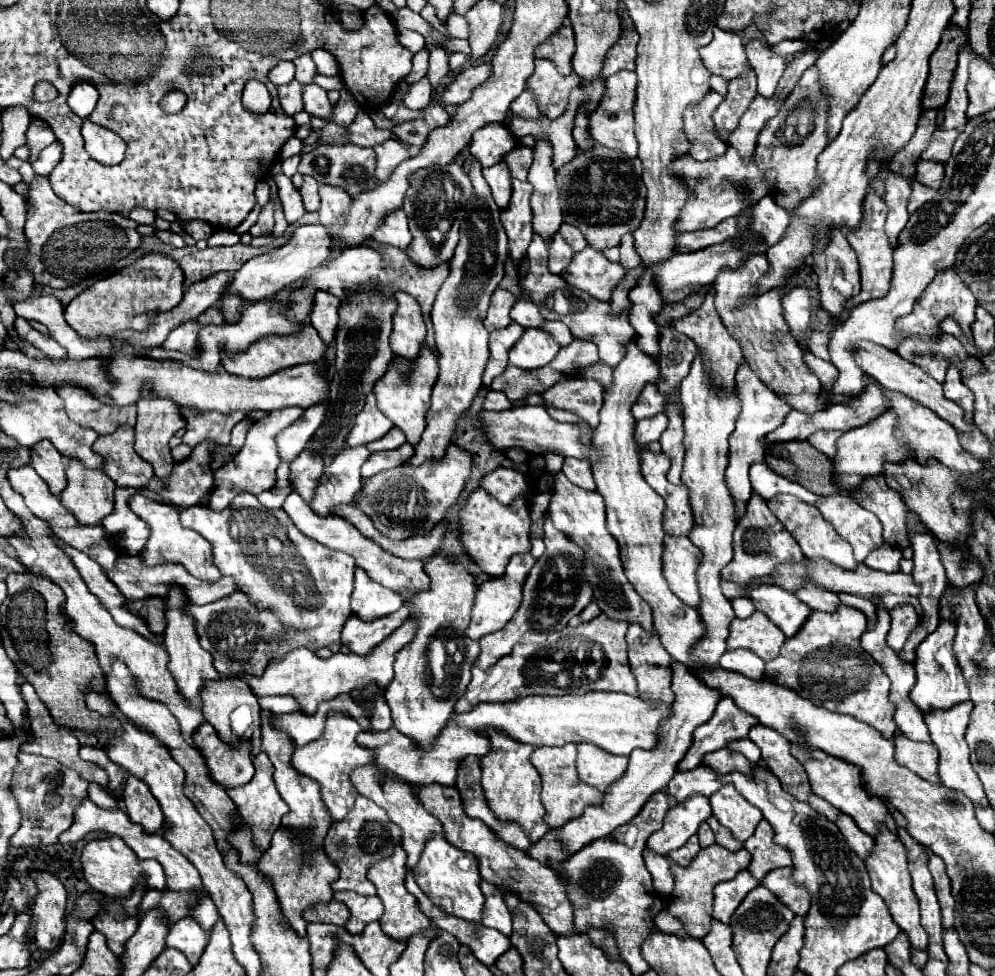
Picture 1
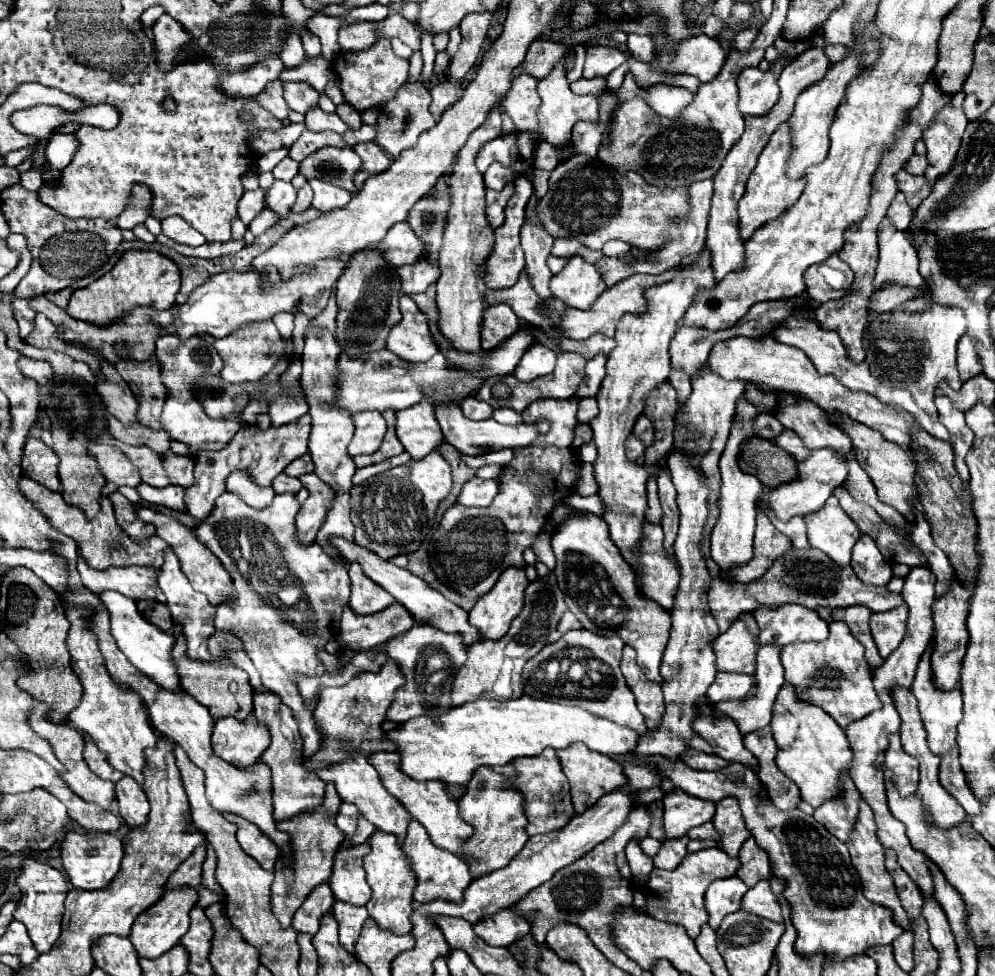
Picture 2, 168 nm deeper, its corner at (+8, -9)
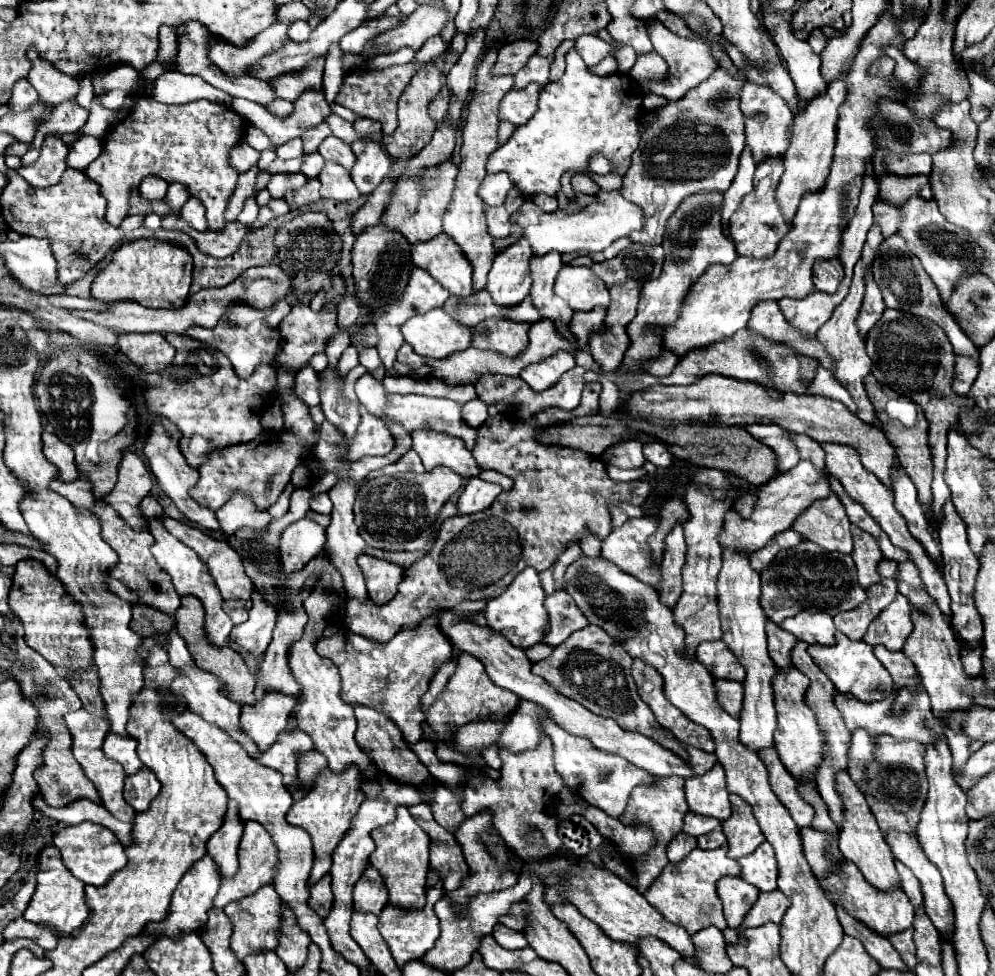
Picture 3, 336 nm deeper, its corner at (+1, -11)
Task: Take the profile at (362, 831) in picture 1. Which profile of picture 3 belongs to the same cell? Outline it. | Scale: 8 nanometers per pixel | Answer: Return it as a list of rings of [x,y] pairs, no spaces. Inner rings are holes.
[[[368,866],[354,886],[354,910],[372,912],[378,916],[386,904],[388,904],[388,888],[384,886],[384,878],[380,878],[378,870]]]

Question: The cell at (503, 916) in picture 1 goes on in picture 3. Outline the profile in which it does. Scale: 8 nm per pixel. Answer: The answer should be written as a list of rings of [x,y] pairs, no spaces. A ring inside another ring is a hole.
[[[496,924],[492,936],[496,938],[496,942],[498,942],[502,948],[508,948],[508,950],[518,950],[518,948],[526,948],[526,946],[528,946],[524,932],[510,930],[510,928],[506,928],[504,924]]]

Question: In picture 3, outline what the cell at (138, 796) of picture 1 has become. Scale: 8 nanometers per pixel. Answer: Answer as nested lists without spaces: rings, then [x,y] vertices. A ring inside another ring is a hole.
[[[146,766],[140,768],[136,774],[126,776],[126,784],[124,784],[124,798],[126,802],[136,810],[136,812],[144,812],[148,810],[152,798],[156,798],[156,794],[160,792],[160,782],[158,778],[152,774],[152,770],[148,770]]]

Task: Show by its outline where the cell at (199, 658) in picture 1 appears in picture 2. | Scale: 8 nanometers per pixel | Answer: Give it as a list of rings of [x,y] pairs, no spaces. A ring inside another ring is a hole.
[[[171,548],[165,552],[165,564],[161,566],[161,576],[159,576],[159,588],[163,590],[165,598],[167,598],[167,606],[171,610],[171,616],[173,616],[173,624],[181,628],[183,636],[185,636],[185,642],[187,642],[187,652],[185,656],[191,658],[191,660],[199,660],[199,662],[211,662],[211,656],[207,652],[207,638],[213,634],[215,626],[213,626],[213,620],[215,620],[215,606],[209,604],[209,600],[201,594],[201,592],[195,592],[189,584],[189,580],[185,578],[185,574],[181,572],[181,566],[179,566],[179,560],[177,556],[171,552]]]

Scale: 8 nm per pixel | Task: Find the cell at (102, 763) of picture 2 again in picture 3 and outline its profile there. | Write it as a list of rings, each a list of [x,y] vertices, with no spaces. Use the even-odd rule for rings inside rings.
[[[108,734],[102,750],[104,750],[104,754],[108,754],[108,758],[120,762],[124,766],[126,774],[134,774],[142,768],[142,762],[136,756],[136,738],[132,738],[132,736]]]

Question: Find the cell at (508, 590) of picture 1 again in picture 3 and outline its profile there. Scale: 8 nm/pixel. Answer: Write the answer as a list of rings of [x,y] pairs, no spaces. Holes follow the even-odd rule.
[[[528,568],[514,578],[514,582],[508,586],[504,594],[488,600],[488,606],[484,610],[488,626],[498,634],[504,634],[504,638],[508,638],[514,646],[526,650],[536,642],[542,642],[544,638],[544,630],[548,626],[548,612],[544,608],[544,598],[546,594],[542,590],[538,572]]]

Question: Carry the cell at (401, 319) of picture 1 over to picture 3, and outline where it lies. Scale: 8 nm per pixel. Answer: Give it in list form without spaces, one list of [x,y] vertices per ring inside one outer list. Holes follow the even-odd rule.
[[[434,308],[426,314],[410,318],[402,326],[404,340],[424,358],[444,360],[454,352],[462,352],[470,346],[472,330],[454,322],[444,308]]]

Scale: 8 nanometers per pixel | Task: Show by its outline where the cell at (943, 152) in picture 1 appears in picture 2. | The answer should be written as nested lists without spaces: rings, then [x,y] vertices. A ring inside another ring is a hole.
[[[919,140],[915,144],[915,154],[909,158],[909,162],[905,164],[905,170],[911,174],[923,174],[927,168],[927,156],[925,156],[925,144]]]

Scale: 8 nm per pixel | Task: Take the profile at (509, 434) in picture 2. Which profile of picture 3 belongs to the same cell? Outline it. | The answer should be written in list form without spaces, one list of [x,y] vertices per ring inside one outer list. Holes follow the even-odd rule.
[[[388,394],[388,404],[384,408],[384,414],[402,424],[406,428],[406,432],[414,432],[414,430],[420,430],[420,428],[426,428],[426,430],[434,430],[434,432],[446,432],[450,436],[458,436],[466,442],[466,446],[472,450],[474,444],[476,444],[476,430],[466,426],[462,420],[460,420],[460,406],[452,400],[446,400],[446,398],[430,398],[430,396],[418,396],[418,394]]]

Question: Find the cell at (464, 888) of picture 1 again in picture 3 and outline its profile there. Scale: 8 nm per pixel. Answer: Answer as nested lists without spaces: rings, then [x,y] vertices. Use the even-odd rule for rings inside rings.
[[[426,802],[416,804],[408,810],[432,840],[432,844],[430,844],[430,870],[440,874],[440,878],[444,880],[446,892],[456,890],[462,882],[462,876],[468,872],[468,864],[464,862],[464,854],[460,850],[460,844],[456,842],[456,836],[452,832],[444,830],[434,820],[432,810]]]

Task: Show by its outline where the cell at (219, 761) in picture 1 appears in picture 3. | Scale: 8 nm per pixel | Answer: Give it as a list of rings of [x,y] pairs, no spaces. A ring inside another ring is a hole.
[[[260,694],[256,704],[244,704],[240,716],[242,730],[258,744],[260,750],[270,748],[286,728],[298,700],[300,694],[296,698],[288,698],[286,694]]]

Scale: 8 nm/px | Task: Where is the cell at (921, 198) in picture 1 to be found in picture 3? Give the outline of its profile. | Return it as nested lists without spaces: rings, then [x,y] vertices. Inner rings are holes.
[[[876,202],[872,212],[874,212],[874,222],[880,226],[884,238],[888,238],[894,232],[898,232],[898,224],[902,222],[902,212],[894,204],[890,204],[890,202]]]

